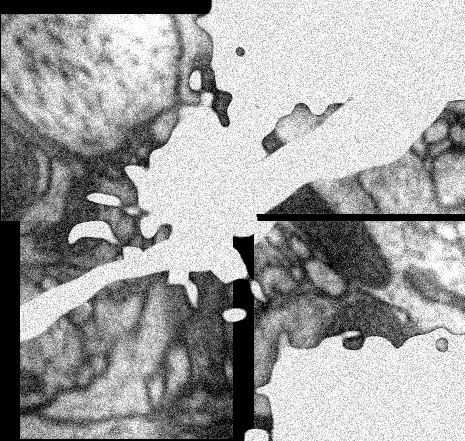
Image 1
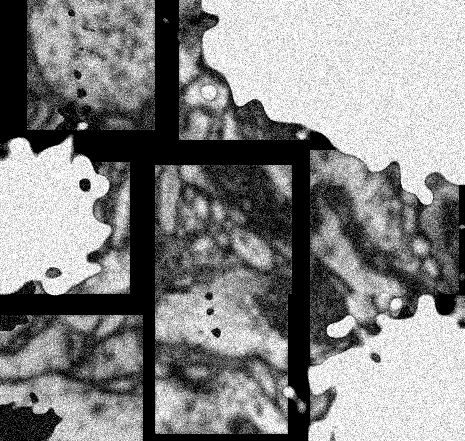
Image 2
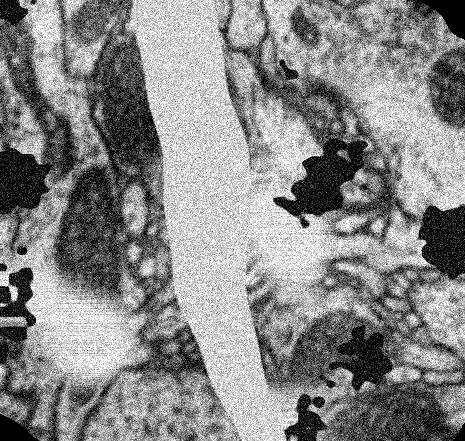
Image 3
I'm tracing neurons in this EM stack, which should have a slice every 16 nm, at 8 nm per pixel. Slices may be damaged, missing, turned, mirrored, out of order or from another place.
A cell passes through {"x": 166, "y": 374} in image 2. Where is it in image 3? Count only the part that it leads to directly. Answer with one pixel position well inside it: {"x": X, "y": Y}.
{"x": 350, "y": 127}

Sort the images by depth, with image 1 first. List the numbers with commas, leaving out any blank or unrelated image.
1, 3, 2

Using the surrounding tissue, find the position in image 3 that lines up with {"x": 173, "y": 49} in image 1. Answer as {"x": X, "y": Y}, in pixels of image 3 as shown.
{"x": 96, "y": 417}

